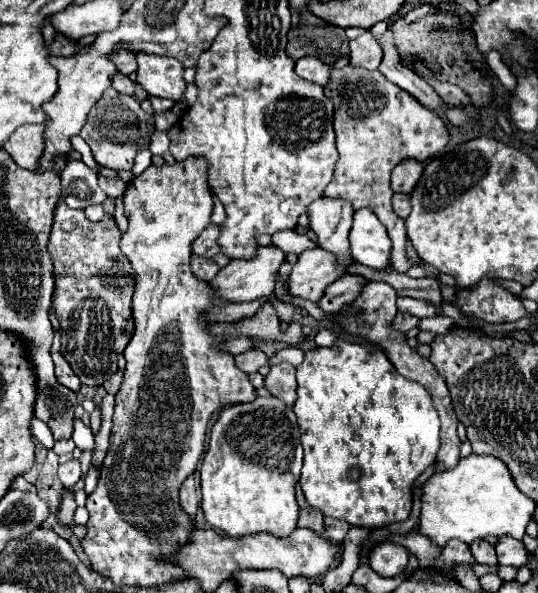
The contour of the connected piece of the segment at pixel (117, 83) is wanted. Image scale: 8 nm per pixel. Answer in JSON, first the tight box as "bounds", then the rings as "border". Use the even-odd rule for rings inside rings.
{"bounds":[112,74,136,96],"border":[[[114,74],[112,76],[112,88],[118,90],[118,92],[122,92],[122,94],[134,96],[134,86],[136,84],[128,76],[124,76],[124,74]]]}

